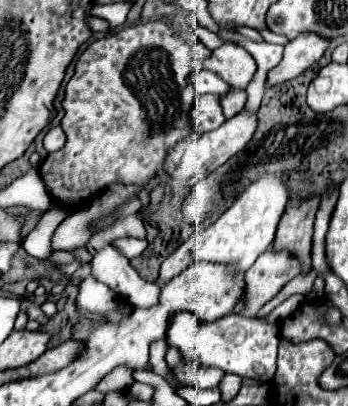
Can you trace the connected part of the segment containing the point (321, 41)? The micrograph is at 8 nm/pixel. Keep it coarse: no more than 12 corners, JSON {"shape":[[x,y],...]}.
{"shape":[[302,32],[268,72],[274,84],[304,74],[322,58],[328,38]]}

